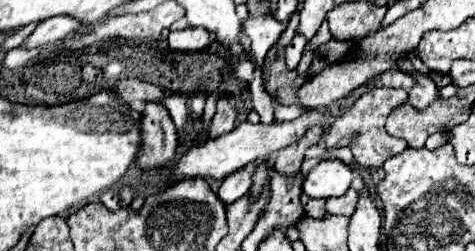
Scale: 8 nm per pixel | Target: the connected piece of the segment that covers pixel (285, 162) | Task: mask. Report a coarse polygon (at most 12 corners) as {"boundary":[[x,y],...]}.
{"boundary":[[320,127],[306,131],[298,143],[278,151],[276,171],[298,175],[304,151],[318,143]]}

